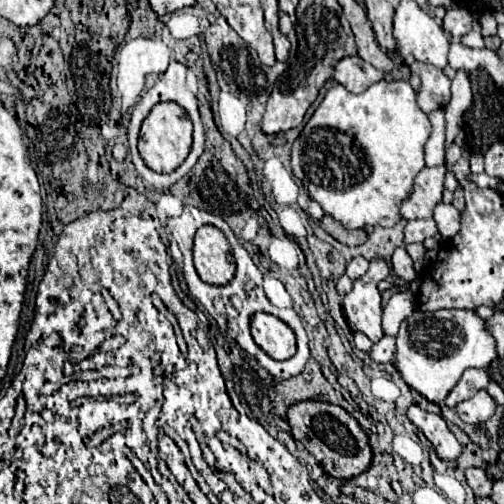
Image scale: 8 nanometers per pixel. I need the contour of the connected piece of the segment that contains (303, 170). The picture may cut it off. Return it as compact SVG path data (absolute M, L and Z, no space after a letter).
M380 80L376 84L372 84L368 90L360 92L360 94L352 94L348 92L344 86L336 84L334 88L328 90L328 94L324 96L322 104L316 108L316 112L312 114L312 118L308 120L308 124L304 126L302 134L296 138L294 146L292 146L292 156L290 156L290 162L292 162L292 172L294 176L304 184L304 188L308 190L310 198L316 200L322 210L332 216L334 220L342 222L344 228L348 230L354 230L354 228L368 228L368 226L394 226L398 220L400 220L400 214L398 214L398 206L402 204L402 200L406 198L406 194L410 194L410 186L416 178L416 174L424 168L424 144L430 136L430 120L428 116L420 110L420 106L416 104L416 94L412 90L412 86L408 82L396 82L396 80Z

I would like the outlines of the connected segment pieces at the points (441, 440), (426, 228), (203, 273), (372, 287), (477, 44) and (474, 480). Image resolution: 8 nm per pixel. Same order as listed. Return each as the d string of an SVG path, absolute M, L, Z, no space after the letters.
M412 404L408 408L408 418L432 442L438 458L442 458L442 460L456 460L460 456L462 446L458 444L454 434L448 430L448 426L446 426L442 416L432 414L432 412L422 410L420 406Z
M432 218L428 220L410 220L404 226L404 244L412 244L412 242L424 242L426 238L434 236L438 232L436 222Z
M210 224L196 230L194 236L194 266L198 276L208 284L226 284L234 276L234 258L226 236Z
M382 256L372 258L368 272L366 272L362 278L354 280L352 292L346 294L346 296L344 296L344 302L342 302L342 310L344 310L344 316L346 316L346 322L348 322L350 330L352 330L352 332L362 332L362 334L366 334L372 342L378 342L378 340L384 336L384 332L382 332L382 328L380 328L380 318L382 318L382 292L378 290L378 282L380 282L380 280L386 280L388 274L390 274L390 264L388 264L388 260L382 258Z
M478 27L472 30L470 34L462 36L462 38L460 38L460 44L462 44L462 46L468 46L468 48L485 48L484 37L482 36Z
M468 468L466 470L466 482L472 488L474 496L490 496L492 482L486 478L482 468Z

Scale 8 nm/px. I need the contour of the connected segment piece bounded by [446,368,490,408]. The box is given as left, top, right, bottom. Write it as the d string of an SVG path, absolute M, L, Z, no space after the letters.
M468 368L462 374L460 382L450 390L450 394L446 398L446 406L454 408L458 402L462 402L466 398L472 398L478 390L486 388L488 382L490 382L490 376L488 376L486 370L482 370L482 368Z

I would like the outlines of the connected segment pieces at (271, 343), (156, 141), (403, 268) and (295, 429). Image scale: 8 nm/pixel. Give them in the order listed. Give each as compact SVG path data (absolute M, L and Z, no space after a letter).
M256 312L250 322L254 342L274 360L286 360L296 350L294 332L278 318L266 312Z
M158 102L142 122L138 136L138 150L148 168L166 174L176 170L184 162L186 154L190 152L190 142L192 142L192 122L186 110L182 110L182 106L178 106L176 102Z
M404 246L396 248L396 252L392 254L392 268L394 268L394 272L396 272L400 278L404 278L406 282L412 282L412 280L416 278L416 272L414 272L414 268L412 268L412 258L410 258L408 252L404 250Z
M302 400L288 408L286 420L290 424L290 434L296 442L302 442L304 448L322 464L324 472L334 478L354 478L370 466L372 450L364 430L358 422L340 406L318 400Z

